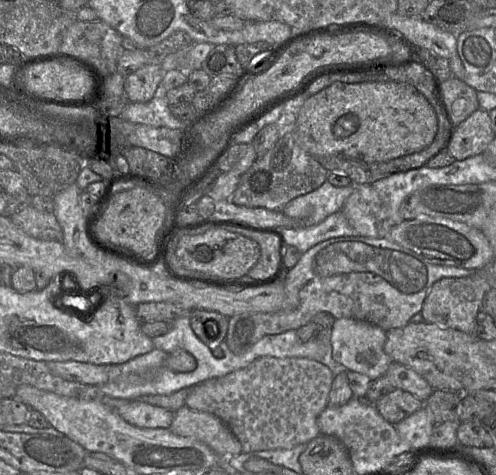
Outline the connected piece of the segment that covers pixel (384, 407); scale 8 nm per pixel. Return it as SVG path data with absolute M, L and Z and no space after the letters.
M394 389L374 403L379 414L389 423L396 425L424 405L411 393Z

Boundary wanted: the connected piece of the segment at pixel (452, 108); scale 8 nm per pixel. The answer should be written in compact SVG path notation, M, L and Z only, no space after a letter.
M454 76L441 83L439 96L454 128L480 108L477 91Z

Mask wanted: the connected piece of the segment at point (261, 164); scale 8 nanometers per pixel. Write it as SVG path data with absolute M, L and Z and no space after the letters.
M285 133L263 156L240 176L230 201L239 206L281 210L292 199L320 187L327 180L328 171L296 142L293 133Z

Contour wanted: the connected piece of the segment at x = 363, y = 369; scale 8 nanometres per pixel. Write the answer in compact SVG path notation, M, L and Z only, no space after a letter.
M352 318L336 319L331 329L332 358L340 368L375 380L385 375L393 362L384 351L386 339L387 332L373 323Z

